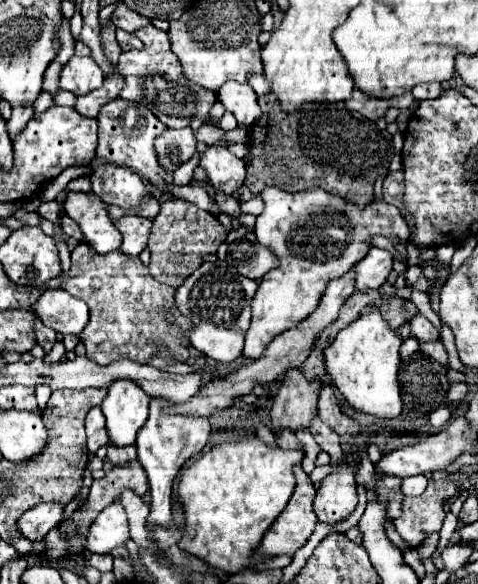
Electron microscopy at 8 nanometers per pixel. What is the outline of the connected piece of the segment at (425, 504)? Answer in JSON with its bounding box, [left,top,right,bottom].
[393,481,457,547]

